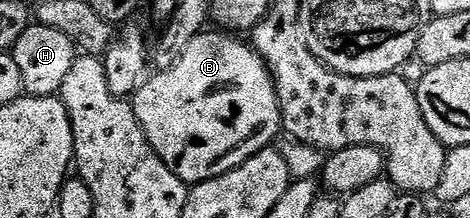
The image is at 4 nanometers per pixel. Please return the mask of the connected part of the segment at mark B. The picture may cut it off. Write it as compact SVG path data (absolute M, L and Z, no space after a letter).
M219 29L204 30L189 41L185 53L173 65L156 70L156 75L152 74L133 95L135 116L149 145L185 184L204 183L241 166L249 157L272 146L283 126L275 83L266 63L254 47L239 39Z

